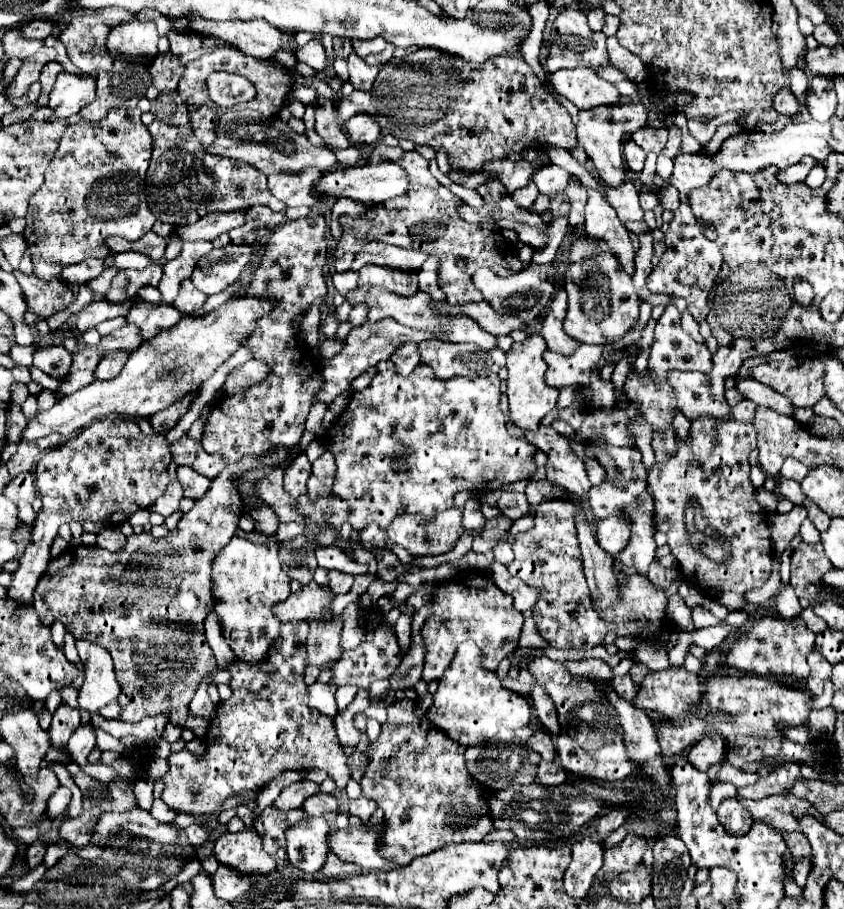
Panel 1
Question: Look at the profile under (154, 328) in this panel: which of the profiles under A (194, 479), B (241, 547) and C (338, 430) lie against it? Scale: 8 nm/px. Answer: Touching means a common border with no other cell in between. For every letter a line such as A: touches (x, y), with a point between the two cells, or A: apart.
A: apart
B: apart
C: apart

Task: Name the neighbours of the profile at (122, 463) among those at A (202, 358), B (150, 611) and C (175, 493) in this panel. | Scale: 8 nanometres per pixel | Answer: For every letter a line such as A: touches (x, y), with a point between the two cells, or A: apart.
A: touches (104, 416)
B: touches (39, 580)
C: touches (161, 495)

